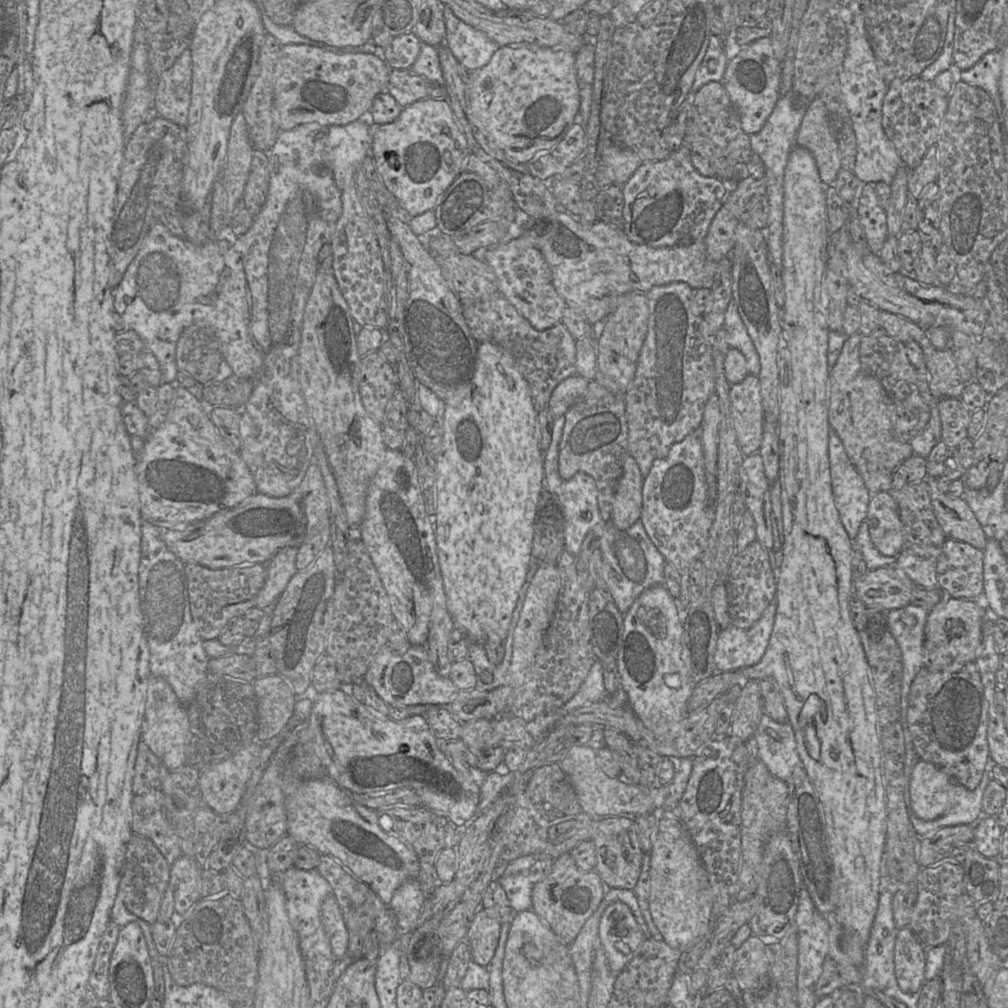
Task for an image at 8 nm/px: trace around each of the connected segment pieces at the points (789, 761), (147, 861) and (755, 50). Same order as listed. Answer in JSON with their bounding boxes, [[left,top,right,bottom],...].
[[754,713,803,784],[118,833,170,924],[722,36,782,135]]

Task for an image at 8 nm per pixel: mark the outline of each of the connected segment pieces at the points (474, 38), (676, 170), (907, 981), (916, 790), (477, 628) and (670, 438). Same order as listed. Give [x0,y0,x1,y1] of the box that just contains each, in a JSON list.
[[444,5,499,72],[621,146,737,248],[894,927,926,994],[910,759,955,820],[435,342,543,645],[625,282,715,478]]

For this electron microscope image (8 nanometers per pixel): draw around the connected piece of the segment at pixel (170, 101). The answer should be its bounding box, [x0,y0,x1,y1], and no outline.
[155,47,193,127]

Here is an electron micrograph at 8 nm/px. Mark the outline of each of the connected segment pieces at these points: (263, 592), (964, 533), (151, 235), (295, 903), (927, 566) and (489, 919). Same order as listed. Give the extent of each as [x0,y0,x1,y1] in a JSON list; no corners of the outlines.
[[255,547,297,609],[927,477,988,550],[113,111,378,498],[273,867,334,959],[886,550,938,589],[466,908,501,967]]

